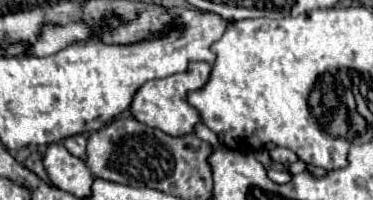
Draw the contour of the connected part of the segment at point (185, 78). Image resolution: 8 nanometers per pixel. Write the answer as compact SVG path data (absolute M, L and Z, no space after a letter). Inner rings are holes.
M190 63L186 73L170 75L166 79L156 79L156 81L150 81L150 83L142 85L138 89L138 95L132 101L132 107L130 107L134 117L140 123L146 123L148 127L160 129L160 131L164 131L168 135L174 135L174 137L194 133L194 127L198 123L202 123L202 117L200 117L198 109L194 109L188 103L188 93L202 89L210 79L210 71L212 71L212 65L208 65L208 63Z

